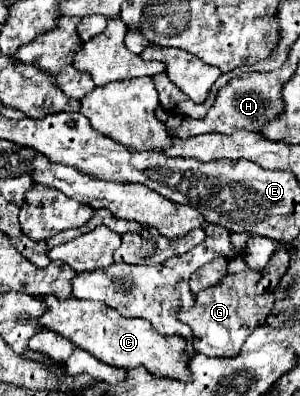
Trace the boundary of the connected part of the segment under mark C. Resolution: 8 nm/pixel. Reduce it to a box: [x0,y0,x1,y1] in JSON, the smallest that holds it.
[40,297,190,379]

